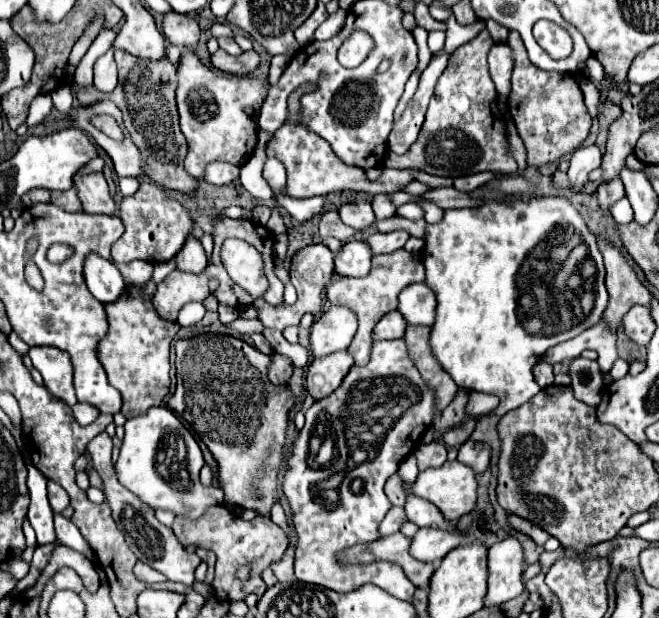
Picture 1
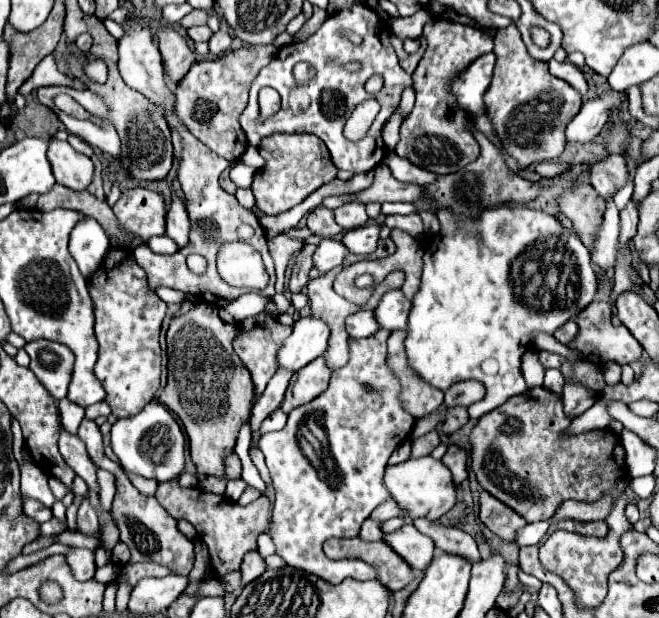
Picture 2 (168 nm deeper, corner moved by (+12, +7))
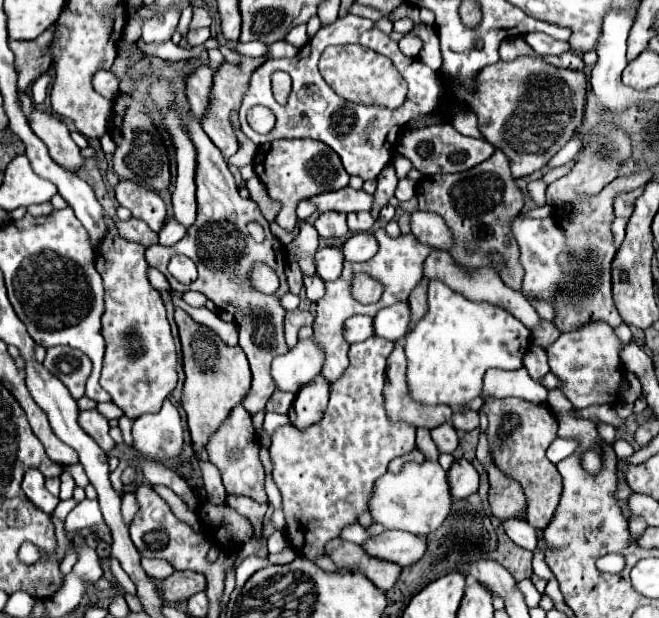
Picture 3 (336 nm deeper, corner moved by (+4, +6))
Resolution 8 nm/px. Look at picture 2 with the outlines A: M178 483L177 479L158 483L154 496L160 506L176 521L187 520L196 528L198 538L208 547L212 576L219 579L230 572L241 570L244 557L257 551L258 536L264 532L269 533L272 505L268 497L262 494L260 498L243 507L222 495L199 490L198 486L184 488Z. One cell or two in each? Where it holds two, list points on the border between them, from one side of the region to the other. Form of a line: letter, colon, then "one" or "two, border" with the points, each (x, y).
A: one

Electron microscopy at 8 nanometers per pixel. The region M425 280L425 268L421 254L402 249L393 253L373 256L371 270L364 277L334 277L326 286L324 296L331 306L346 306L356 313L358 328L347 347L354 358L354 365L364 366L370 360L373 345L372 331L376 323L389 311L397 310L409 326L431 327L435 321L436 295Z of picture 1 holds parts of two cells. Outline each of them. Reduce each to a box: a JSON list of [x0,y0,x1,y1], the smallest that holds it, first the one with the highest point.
[[324,248,425,366],[396,281,436,327]]

